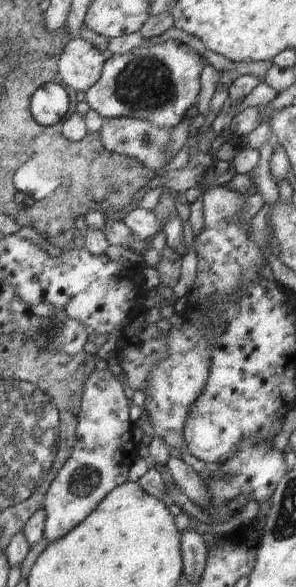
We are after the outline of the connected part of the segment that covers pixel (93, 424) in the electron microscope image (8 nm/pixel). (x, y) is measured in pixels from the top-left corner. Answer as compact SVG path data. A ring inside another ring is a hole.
M96 368L84 383L72 453L64 467L54 474L56 479L46 488L42 505L46 516L43 537L48 543L76 529L108 493L129 480L130 466L138 455L132 438L134 423L129 417L129 393L123 386L124 382L108 368Z

